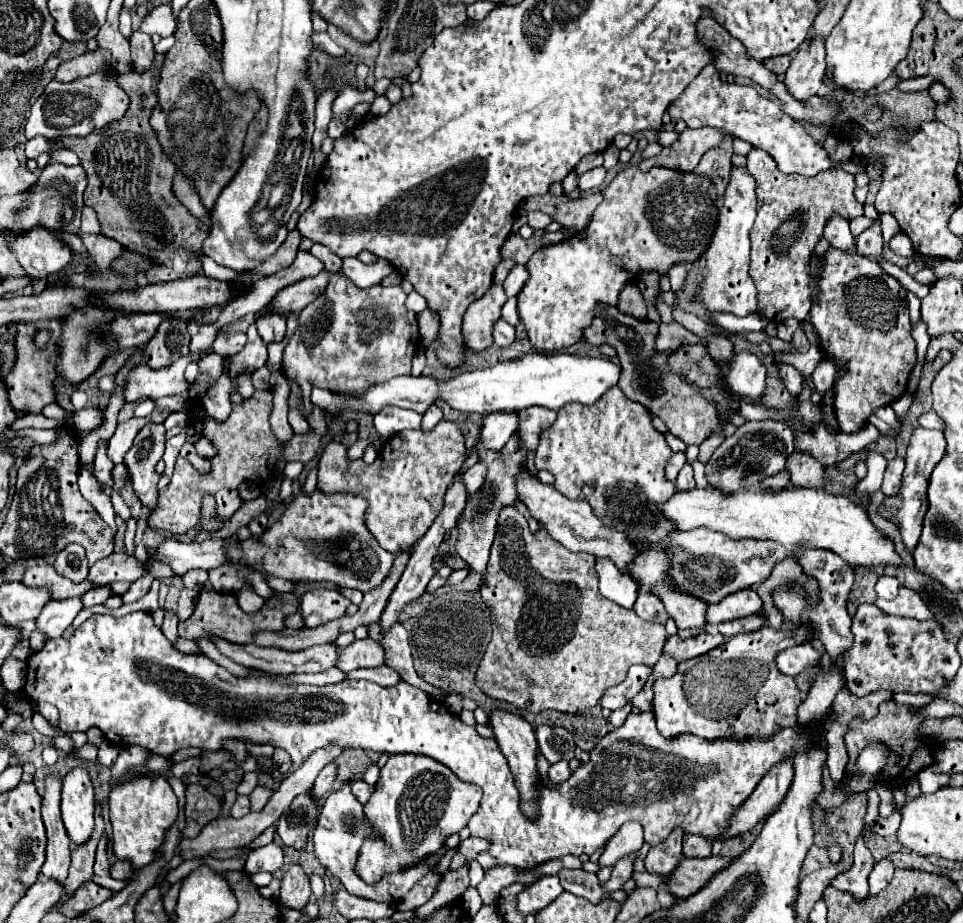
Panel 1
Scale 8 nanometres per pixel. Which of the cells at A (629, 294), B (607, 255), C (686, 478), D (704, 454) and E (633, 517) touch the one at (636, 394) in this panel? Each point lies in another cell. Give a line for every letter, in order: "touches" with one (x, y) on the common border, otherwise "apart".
A: touches (628, 313)
B: touches (595, 315)
C: apart
D: touches (717, 435)
E: touches (634, 400)

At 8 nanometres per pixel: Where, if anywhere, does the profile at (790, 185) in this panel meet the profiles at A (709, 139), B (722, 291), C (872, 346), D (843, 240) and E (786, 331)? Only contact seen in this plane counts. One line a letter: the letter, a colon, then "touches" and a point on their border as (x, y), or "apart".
A: apart
B: touches (749, 237)
C: touches (811, 295)
D: touches (831, 219)
E: touches (789, 318)

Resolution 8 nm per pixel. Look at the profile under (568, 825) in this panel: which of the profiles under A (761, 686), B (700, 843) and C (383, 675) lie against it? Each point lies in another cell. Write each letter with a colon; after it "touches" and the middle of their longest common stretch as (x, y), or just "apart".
A: touches (717, 738)
B: touches (698, 835)
C: touches (373, 681)

